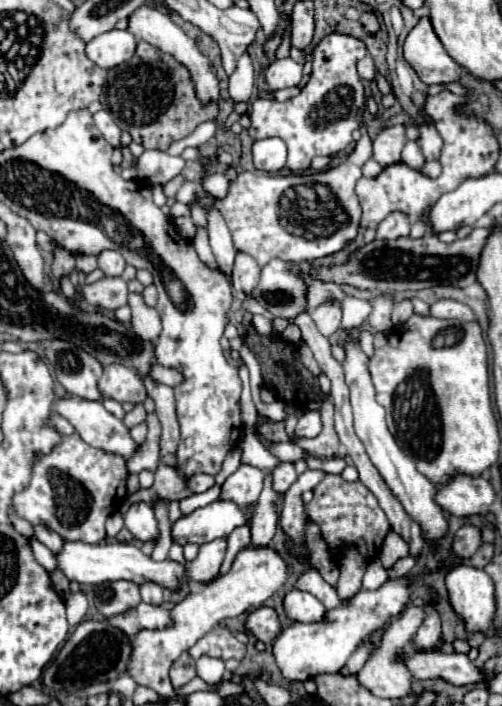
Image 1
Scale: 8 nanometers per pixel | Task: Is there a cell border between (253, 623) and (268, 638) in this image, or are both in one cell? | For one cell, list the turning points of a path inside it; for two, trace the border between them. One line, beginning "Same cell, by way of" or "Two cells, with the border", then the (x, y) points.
Same cell, by way of (260, 632)

